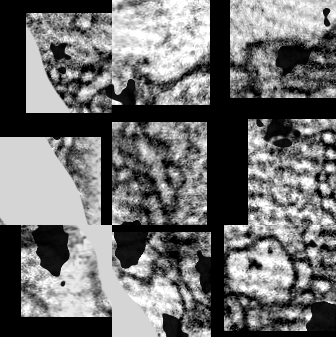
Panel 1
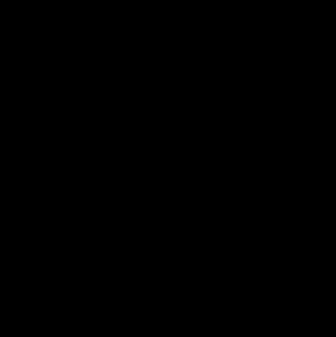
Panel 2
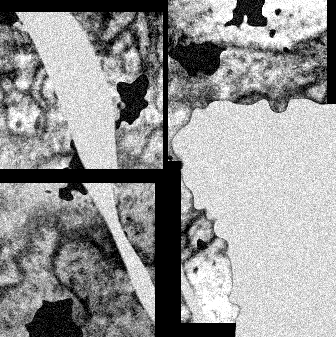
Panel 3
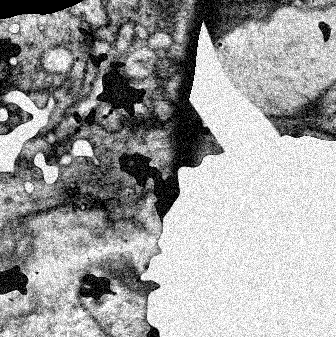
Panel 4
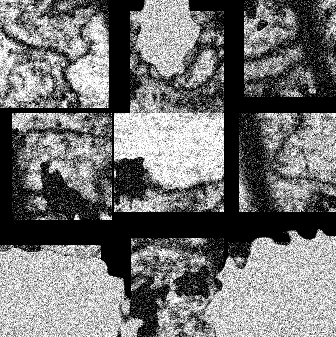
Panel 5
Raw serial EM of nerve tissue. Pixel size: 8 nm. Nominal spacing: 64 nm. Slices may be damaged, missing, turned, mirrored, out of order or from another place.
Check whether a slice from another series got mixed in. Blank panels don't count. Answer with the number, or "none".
none

